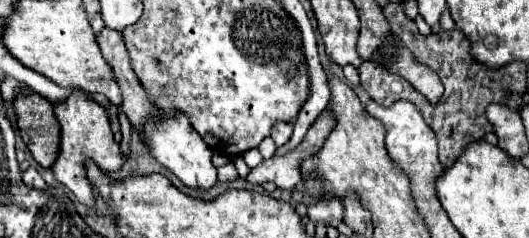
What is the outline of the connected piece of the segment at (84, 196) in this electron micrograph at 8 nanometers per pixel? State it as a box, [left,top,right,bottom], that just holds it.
[52,90,122,206]

